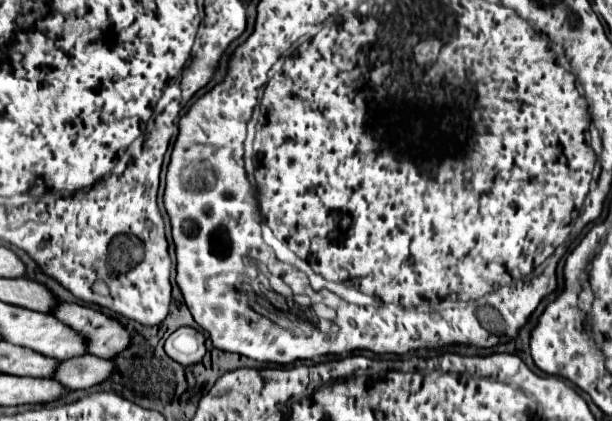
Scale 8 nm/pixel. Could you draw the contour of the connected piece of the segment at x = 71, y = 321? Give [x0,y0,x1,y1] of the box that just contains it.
[50,302,130,358]

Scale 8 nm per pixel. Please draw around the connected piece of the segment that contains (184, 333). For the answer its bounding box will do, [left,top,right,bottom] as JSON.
[164,328,206,366]

